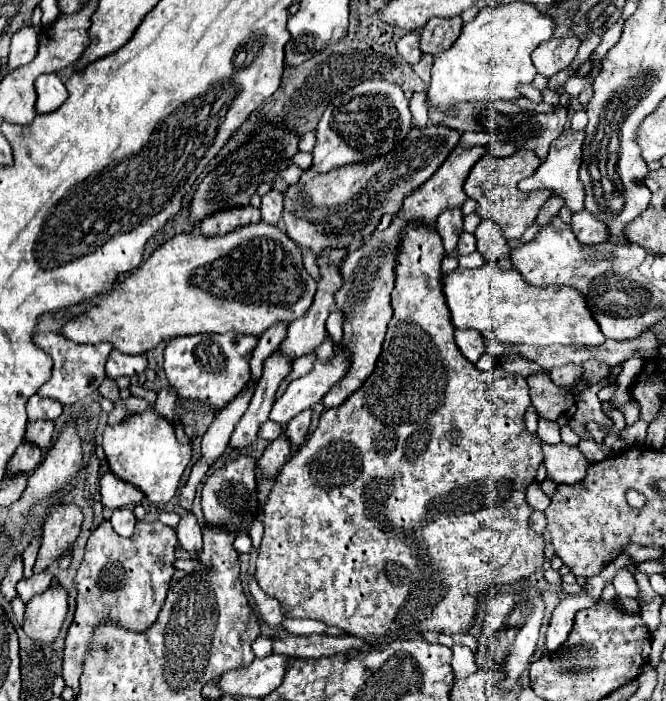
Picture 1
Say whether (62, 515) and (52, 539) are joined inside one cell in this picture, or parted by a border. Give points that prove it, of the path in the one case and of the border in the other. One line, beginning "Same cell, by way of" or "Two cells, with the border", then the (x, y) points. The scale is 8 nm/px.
Same cell, by way of (58, 526)

